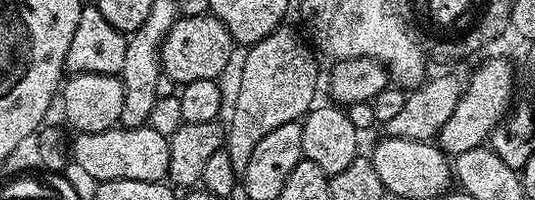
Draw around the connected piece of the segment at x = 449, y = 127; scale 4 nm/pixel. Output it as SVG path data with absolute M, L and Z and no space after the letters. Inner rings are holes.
M504 59L486 60L472 76L467 76L462 97L458 105L454 105L454 113L450 113L450 121L446 121L446 125L442 125L440 130L438 136L440 150L449 157L477 150L483 144L480 142L483 139L485 142L492 132L501 126L513 103L511 65Z

